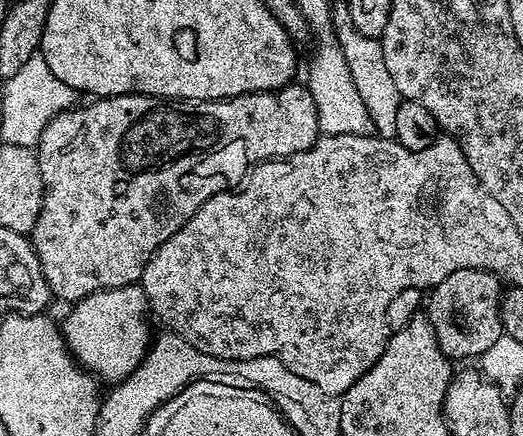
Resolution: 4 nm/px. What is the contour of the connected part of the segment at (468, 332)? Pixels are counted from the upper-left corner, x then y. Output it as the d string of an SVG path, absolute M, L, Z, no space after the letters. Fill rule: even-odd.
M461 268L445 276L441 284L430 287L425 302L425 317L437 336L437 344L443 354L452 360L478 359L489 352L493 344L497 344L499 337L504 334L499 311L504 297L502 288L504 289L499 275L477 268Z

